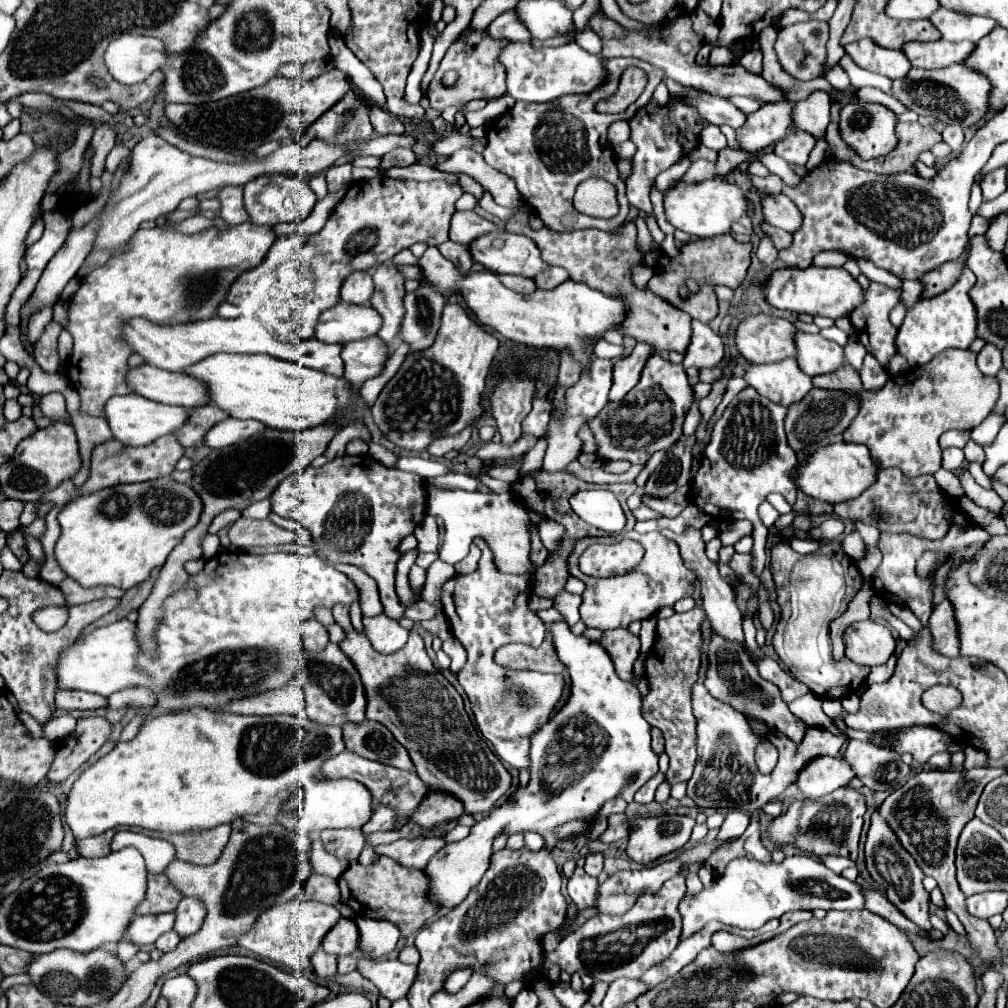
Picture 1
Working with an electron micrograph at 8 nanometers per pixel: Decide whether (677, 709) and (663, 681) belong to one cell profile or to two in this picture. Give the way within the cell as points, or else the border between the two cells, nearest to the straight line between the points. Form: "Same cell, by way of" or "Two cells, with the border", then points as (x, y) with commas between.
Same cell, by way of (680, 702)

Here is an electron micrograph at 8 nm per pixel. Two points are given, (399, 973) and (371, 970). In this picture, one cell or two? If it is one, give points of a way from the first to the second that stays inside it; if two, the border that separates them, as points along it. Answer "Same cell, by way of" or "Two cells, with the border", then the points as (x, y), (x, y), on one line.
Same cell, by way of (386, 967)

